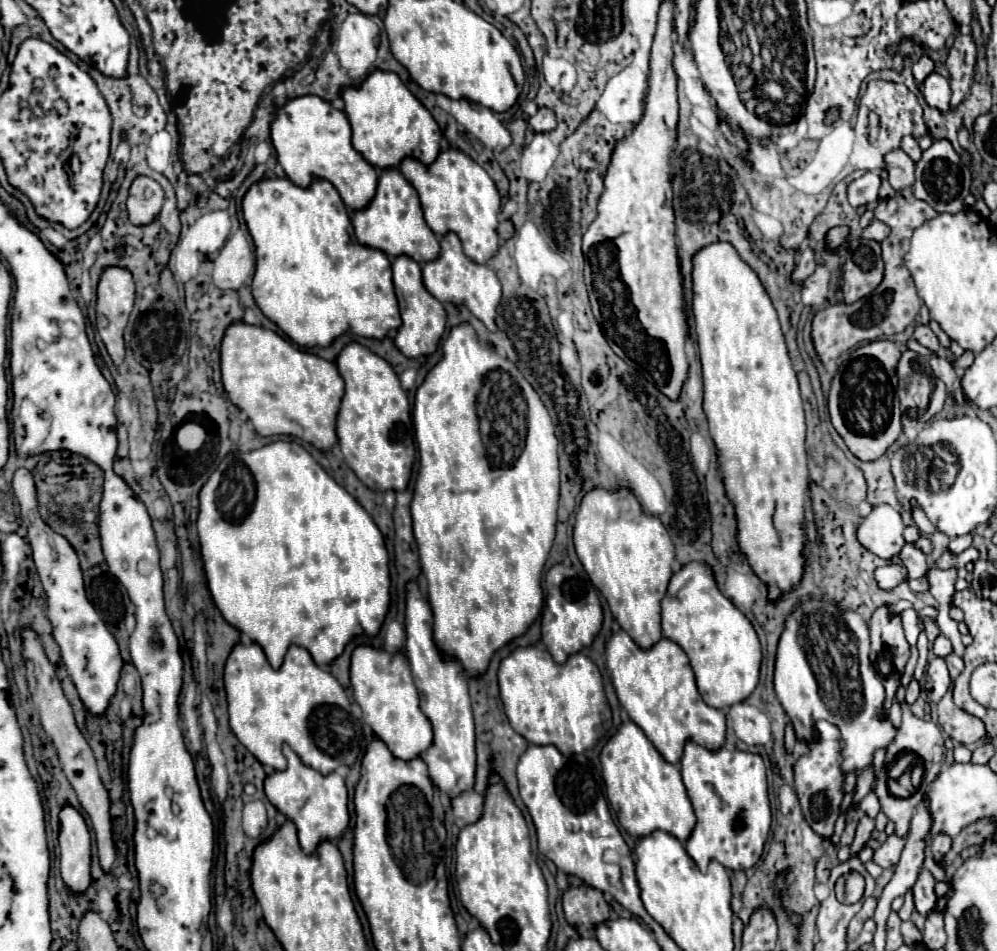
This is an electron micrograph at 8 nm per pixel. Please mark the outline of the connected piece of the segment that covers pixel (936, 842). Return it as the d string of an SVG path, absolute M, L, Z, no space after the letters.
M937 833L937 837L931 839L931 851L933 851L933 857L935 861L939 863L943 859L943 855L951 849L951 837L945 835L945 833Z

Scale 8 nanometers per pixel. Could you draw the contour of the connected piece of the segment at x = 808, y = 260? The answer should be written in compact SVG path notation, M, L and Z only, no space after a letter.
M805 247L805 249L801 251L799 261L797 261L797 269L795 269L795 273L793 273L793 279L795 279L797 283L799 283L799 281L805 281L805 279L815 271L815 267L817 267L817 261L815 261L813 249L811 249L811 247Z

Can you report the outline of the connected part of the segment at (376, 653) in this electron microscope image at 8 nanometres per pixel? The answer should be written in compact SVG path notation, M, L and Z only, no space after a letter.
M367 645L357 647L351 657L351 687L355 701L363 711L363 721L373 729L375 737L393 751L393 755L411 761L429 749L433 743L433 731L429 719L419 709L419 695L403 653L391 655Z

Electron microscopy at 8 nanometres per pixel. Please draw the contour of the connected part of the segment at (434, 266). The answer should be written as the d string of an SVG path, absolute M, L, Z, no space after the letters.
M447 233L445 237L441 237L441 255L435 261L423 265L423 283L429 289L429 293L441 303L465 305L489 331L497 331L495 317L501 301L501 283L493 269L471 261L463 253L461 241L455 233Z

